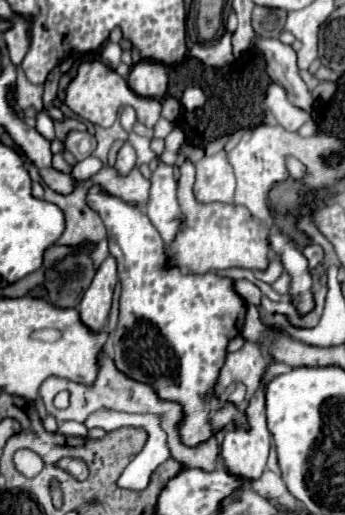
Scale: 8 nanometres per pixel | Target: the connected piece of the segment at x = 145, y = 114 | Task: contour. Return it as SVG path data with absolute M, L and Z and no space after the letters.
M94 60L94 62L82 62L80 68L78 68L78 74L74 76L74 80L70 82L70 86L66 88L66 104L68 108L78 114L82 120L88 120L92 124L98 124L98 126L112 126L114 120L116 120L116 114L118 114L118 108L122 106L132 106L136 110L136 116L138 116L138 122L142 122L144 126L148 128L154 128L154 124L158 122L160 118L160 110L162 110L162 104L160 100L156 98L144 98L144 96L138 96L130 86L128 82L118 76L114 70L106 68L102 62Z

